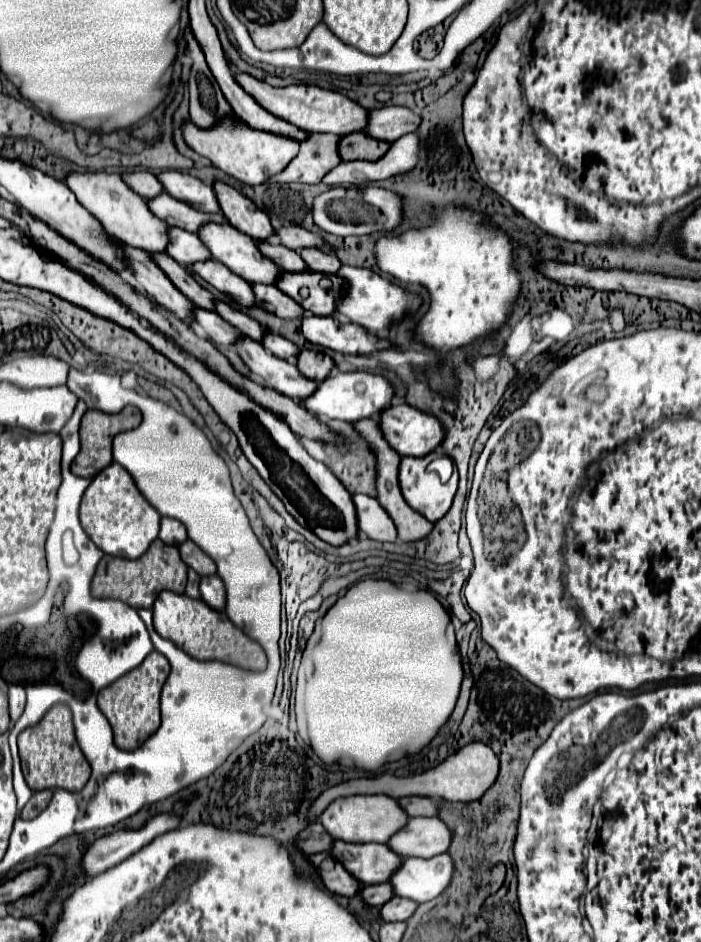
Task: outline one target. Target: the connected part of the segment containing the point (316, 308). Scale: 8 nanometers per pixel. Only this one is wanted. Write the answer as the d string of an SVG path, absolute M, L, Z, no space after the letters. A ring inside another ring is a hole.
M311 270L281 272L275 286L307 312L317 316L333 314L335 300L345 292L345 282L339 276L327 276Z

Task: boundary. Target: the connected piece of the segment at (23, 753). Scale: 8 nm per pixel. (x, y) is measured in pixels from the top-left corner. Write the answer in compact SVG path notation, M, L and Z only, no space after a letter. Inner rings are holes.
M55 704L53 708L47 710L47 714L39 724L25 728L17 738L17 746L19 746L23 774L31 790L63 788L69 792L77 792L87 784L91 776L89 762L85 760L75 740L71 710L65 704Z

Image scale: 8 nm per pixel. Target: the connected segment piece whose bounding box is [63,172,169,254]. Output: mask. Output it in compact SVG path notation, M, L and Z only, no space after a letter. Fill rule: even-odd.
M69 172L63 178L65 186L73 190L73 194L77 196L79 204L91 212L105 228L105 232L109 236L117 236L123 244L127 246L135 246L141 248L149 254L155 252L163 252L167 246L167 224L159 218L155 218L147 204L145 198L135 194L123 180L119 174L107 174L107 172Z

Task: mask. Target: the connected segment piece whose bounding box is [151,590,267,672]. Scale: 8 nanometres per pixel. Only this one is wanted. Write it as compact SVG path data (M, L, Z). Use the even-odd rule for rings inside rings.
M163 590L153 604L153 626L161 638L171 640L175 646L185 650L189 656L197 660L221 660L243 670L265 670L267 656L263 648L251 640L243 630L239 630L225 612L217 612L209 608L203 600L193 600L185 594L175 594L171 590Z

